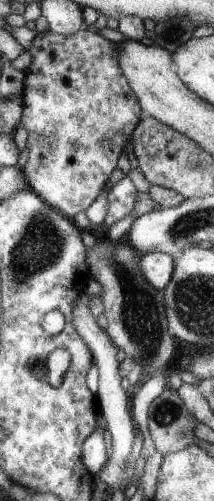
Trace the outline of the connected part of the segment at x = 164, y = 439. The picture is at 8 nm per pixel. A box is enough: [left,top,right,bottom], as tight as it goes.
[148,385,198,456]

